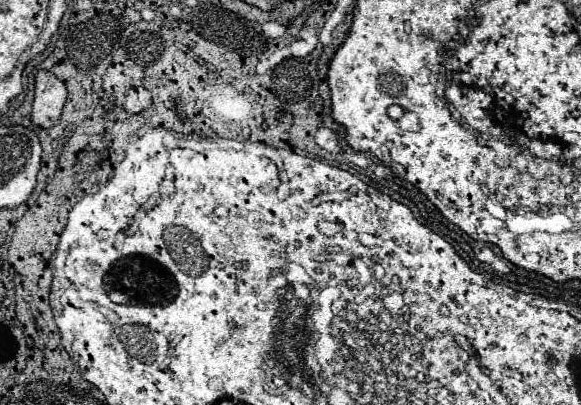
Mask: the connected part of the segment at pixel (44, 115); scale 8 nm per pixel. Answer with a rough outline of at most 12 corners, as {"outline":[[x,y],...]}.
{"outline":[[36,73],[32,123],[50,129],[60,119],[66,87]]}

